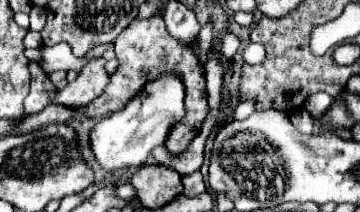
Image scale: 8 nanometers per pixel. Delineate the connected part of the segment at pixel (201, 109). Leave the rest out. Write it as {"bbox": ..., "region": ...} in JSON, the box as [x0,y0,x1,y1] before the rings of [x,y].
{"bbox":[17,16,209,156],"region":[[[151,16],[151,18],[137,18],[133,20],[131,26],[127,26],[117,38],[115,38],[115,54],[119,60],[119,68],[111,76],[107,88],[103,90],[101,96],[97,96],[87,108],[81,108],[77,112],[69,112],[67,108],[51,108],[47,106],[39,114],[31,114],[27,120],[23,120],[17,126],[17,132],[33,132],[35,128],[43,128],[47,124],[57,124],[57,122],[69,122],[77,114],[85,114],[89,118],[101,118],[107,114],[113,114],[121,108],[125,108],[131,98],[135,98],[145,84],[157,80],[163,74],[177,74],[185,86],[185,116],[179,120],[179,124],[171,126],[171,132],[165,140],[165,148],[171,156],[179,156],[181,152],[187,150],[191,140],[201,132],[201,126],[209,114],[209,104],[207,104],[207,90],[205,90],[205,74],[199,66],[199,58],[193,54],[193,46],[179,42],[173,38],[163,22],[163,16]]]}

